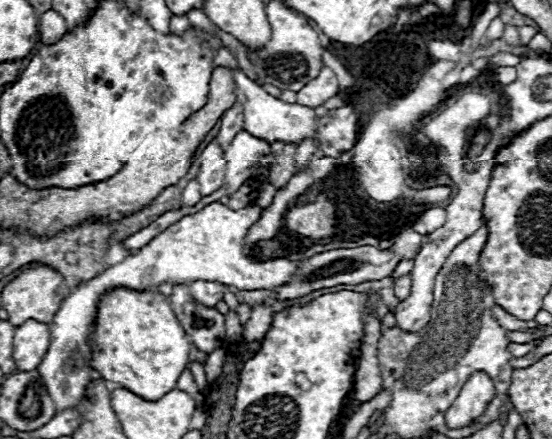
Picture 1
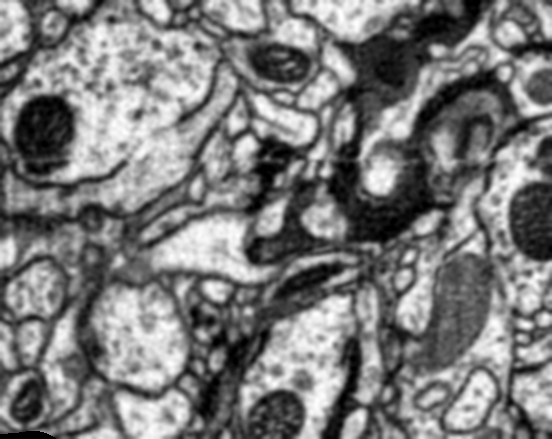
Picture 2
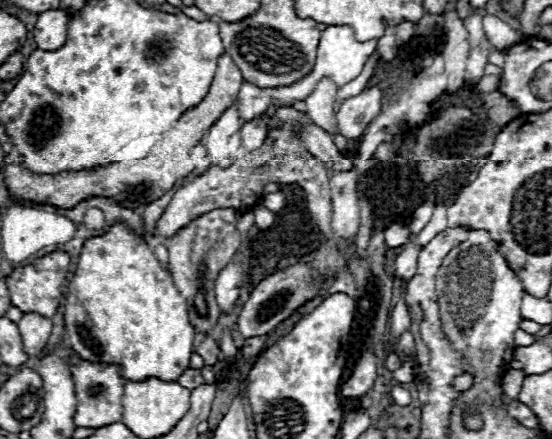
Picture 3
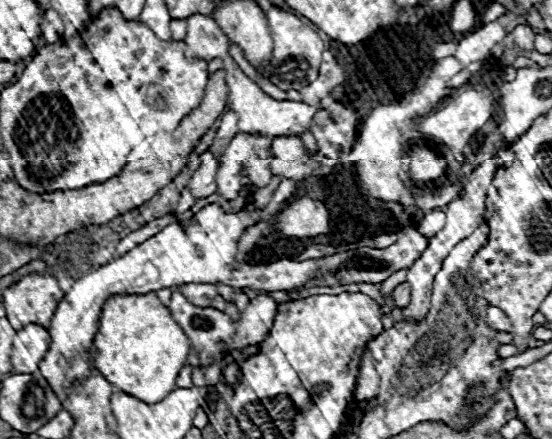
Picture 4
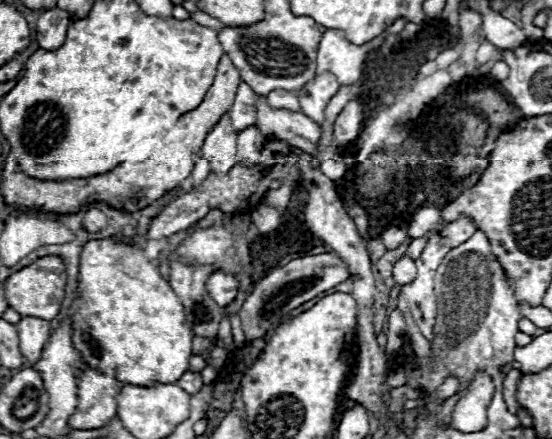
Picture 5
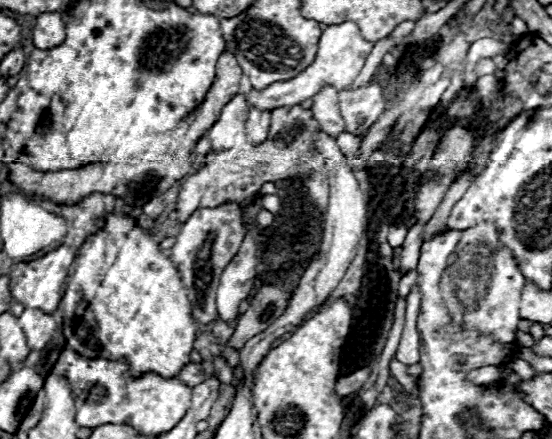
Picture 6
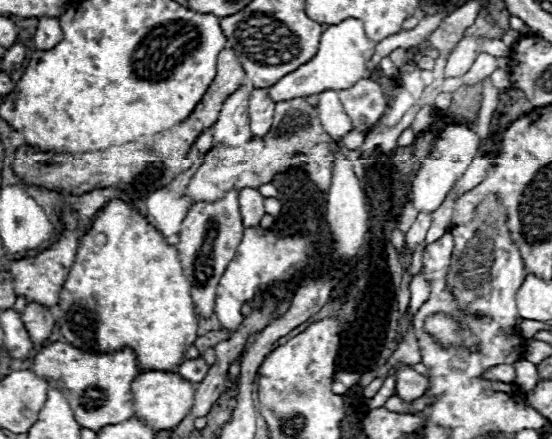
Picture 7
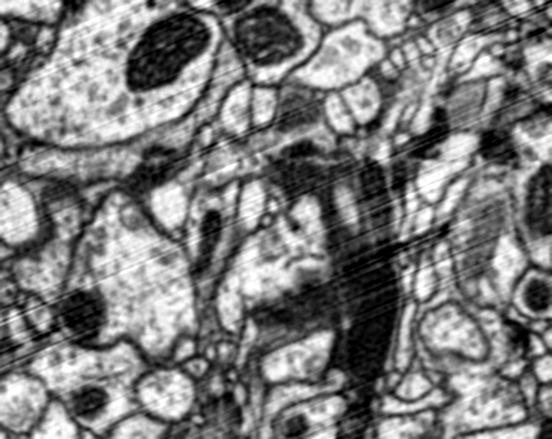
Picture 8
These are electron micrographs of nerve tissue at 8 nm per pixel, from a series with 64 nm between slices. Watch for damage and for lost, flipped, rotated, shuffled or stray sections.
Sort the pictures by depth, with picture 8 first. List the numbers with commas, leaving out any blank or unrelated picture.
8, 7, 6, 3, 5, 2, 1, 4

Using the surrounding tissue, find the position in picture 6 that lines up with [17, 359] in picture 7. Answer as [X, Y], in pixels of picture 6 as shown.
[17, 359]

